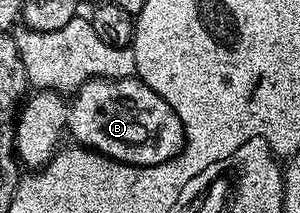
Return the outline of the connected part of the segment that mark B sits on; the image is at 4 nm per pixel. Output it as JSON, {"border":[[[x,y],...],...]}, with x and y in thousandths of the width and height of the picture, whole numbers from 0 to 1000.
{"border":[[[323,352],[237,441],[230,493],[213,474],[183,427],[120,427],[77,479],[53,554],[53,732],[70,779],[97,775],[90,789],[117,803],[157,775],[203,695],[200,657],[223,606],[257,685],[313,700],[343,737],[423,775],[553,765],[613,704],[600,545],[450,352],[377,380]]]}

